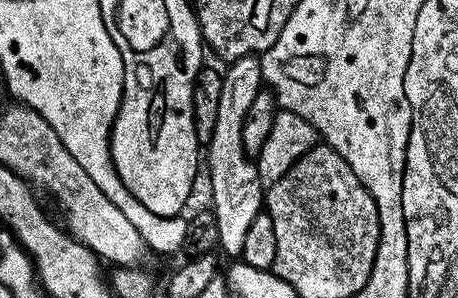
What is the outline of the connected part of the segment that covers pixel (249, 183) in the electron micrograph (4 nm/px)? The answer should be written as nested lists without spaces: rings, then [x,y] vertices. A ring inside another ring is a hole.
[[[246,55],[240,59],[232,59],[226,64],[221,81],[221,98],[217,108],[217,125],[213,125],[213,137],[205,144],[205,175],[211,178],[211,203],[217,217],[218,250],[224,251],[231,257],[239,257],[245,247],[245,236],[249,225],[253,225],[254,218],[258,217],[265,207],[265,188],[258,176],[258,165],[252,156],[245,153],[241,141],[241,125],[245,123],[245,113],[249,113],[249,105],[253,97],[264,86],[263,64],[254,55]]]

